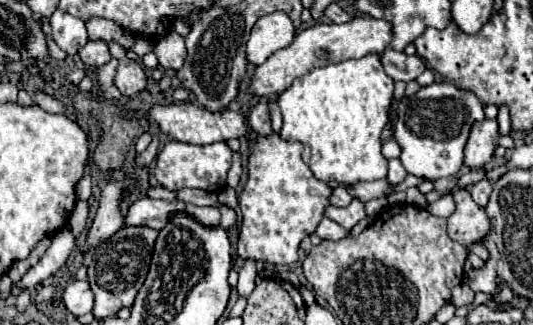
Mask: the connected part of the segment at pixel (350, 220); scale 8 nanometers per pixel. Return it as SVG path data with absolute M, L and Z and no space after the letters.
M353 197L353 201L343 209L337 209L337 207L329 205L327 211L325 211L325 217L337 221L345 229L351 229L353 225L357 225L365 217L365 203L359 201L357 197Z

